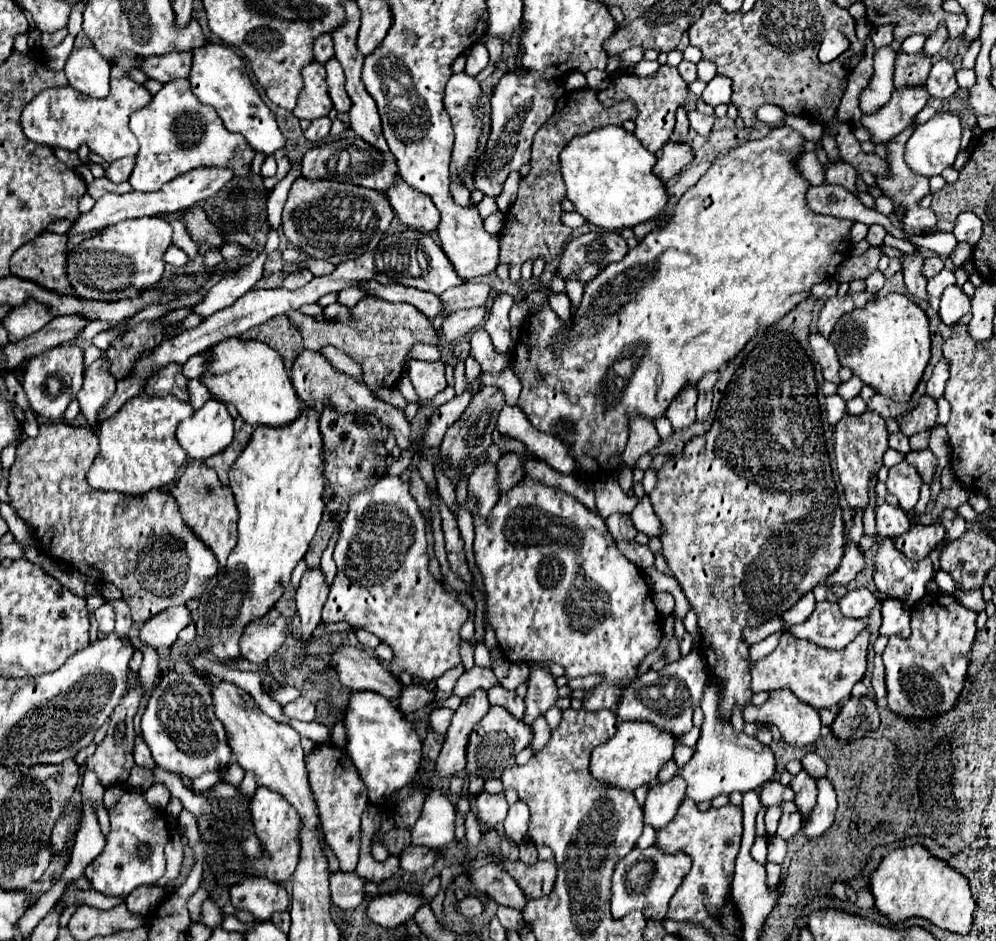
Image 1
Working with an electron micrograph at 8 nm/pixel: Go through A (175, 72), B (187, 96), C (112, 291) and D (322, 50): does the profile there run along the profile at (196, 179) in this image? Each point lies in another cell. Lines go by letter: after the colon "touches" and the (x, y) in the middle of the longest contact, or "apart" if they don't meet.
A: apart
B: touches (182, 174)
C: touches (131, 219)
D: apart

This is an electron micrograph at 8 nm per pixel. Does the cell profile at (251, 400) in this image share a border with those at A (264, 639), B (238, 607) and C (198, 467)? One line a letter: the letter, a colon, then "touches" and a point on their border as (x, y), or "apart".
A: apart
B: touches (281, 426)
C: apart

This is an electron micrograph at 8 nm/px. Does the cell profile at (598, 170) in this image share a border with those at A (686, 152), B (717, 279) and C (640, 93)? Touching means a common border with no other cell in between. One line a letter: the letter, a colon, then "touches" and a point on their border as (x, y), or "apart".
A: touches (655, 174)
B: touches (666, 220)
C: touches (643, 145)

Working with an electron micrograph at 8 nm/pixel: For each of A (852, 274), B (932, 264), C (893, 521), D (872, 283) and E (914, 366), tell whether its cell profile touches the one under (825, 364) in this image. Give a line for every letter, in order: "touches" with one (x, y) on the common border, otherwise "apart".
A: apart
B: apart
C: apart
D: apart
E: touches (835, 351)

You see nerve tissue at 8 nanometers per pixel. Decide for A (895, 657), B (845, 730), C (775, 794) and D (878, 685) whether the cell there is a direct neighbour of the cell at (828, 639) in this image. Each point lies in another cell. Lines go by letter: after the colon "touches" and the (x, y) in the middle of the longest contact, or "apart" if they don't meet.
A: apart
B: apart
C: apart
D: apart

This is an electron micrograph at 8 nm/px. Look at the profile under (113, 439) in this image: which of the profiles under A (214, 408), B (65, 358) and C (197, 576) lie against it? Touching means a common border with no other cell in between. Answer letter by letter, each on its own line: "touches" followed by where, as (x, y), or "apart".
A: touches (177, 439)
B: apart
C: touches (108, 490)

